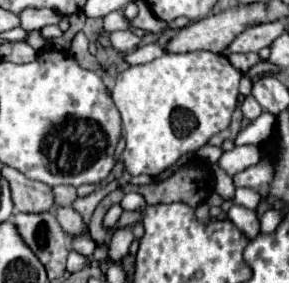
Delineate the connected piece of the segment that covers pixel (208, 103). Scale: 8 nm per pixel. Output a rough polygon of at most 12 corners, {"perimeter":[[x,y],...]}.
{"perimeter":[[165,53],[117,75],[123,163],[157,175],[231,123],[241,73]]}

